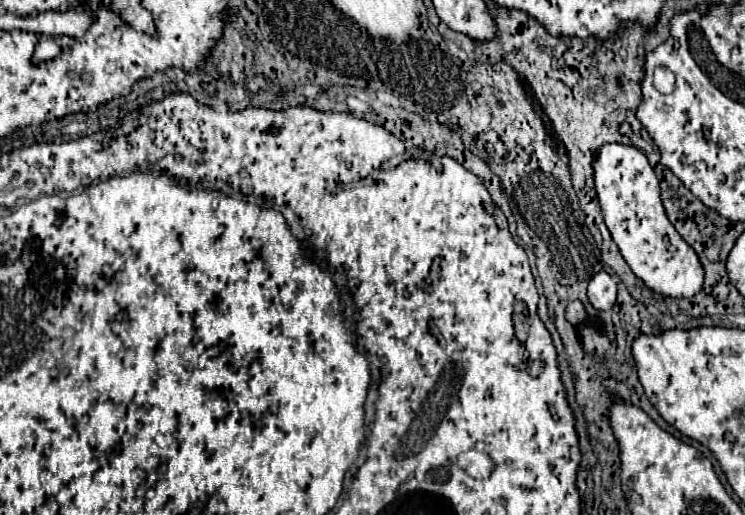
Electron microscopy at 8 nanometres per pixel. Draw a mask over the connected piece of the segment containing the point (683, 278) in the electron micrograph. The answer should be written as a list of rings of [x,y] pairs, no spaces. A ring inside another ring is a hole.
[[[610,143],[598,149],[594,171],[604,221],[632,271],[656,293],[678,299],[694,297],[702,289],[704,269],[698,253],[668,221],[660,199],[660,181],[648,157],[636,147]]]

